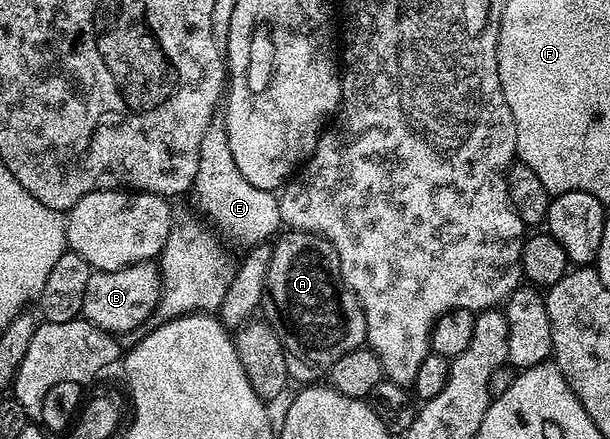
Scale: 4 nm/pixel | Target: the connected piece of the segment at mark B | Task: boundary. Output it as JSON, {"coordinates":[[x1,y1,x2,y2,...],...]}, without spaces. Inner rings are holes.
{"coordinates":[[139,261,137,265,118,271,93,271,90,283,86,283,83,320,113,335,128,333,147,322,150,314,156,310,161,292,162,274,152,261]]}

